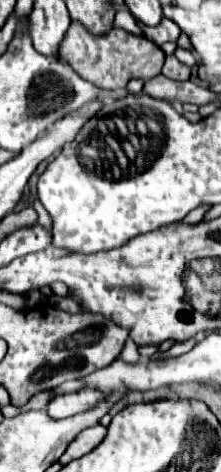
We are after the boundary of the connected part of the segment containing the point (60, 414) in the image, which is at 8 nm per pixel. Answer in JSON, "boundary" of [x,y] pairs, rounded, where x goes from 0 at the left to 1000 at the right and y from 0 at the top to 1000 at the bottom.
{"boundary":[[[389,822],[389,826],[335,831],[335,835],[281,835],[281,839],[253,839],[244,847],[217,852],[208,877],[244,890],[308,886],[308,881],[335,881],[335,877],[380,873],[407,860],[443,856],[471,839],[480,835],[462,835],[452,826],[425,826],[425,822]]]}

